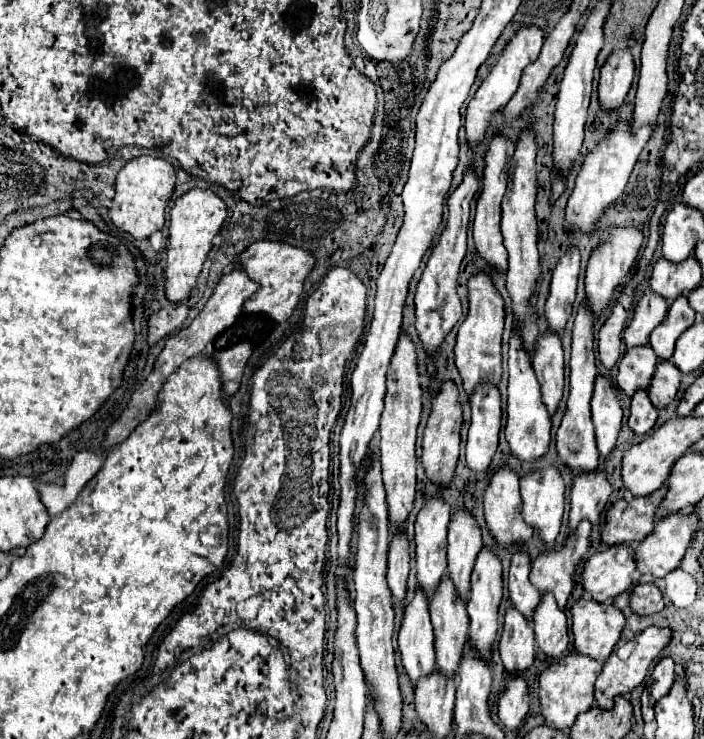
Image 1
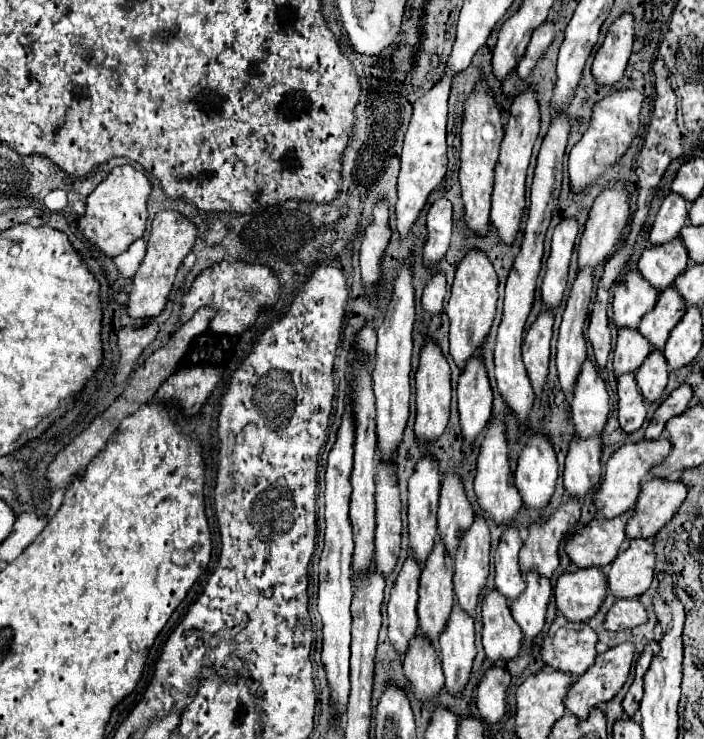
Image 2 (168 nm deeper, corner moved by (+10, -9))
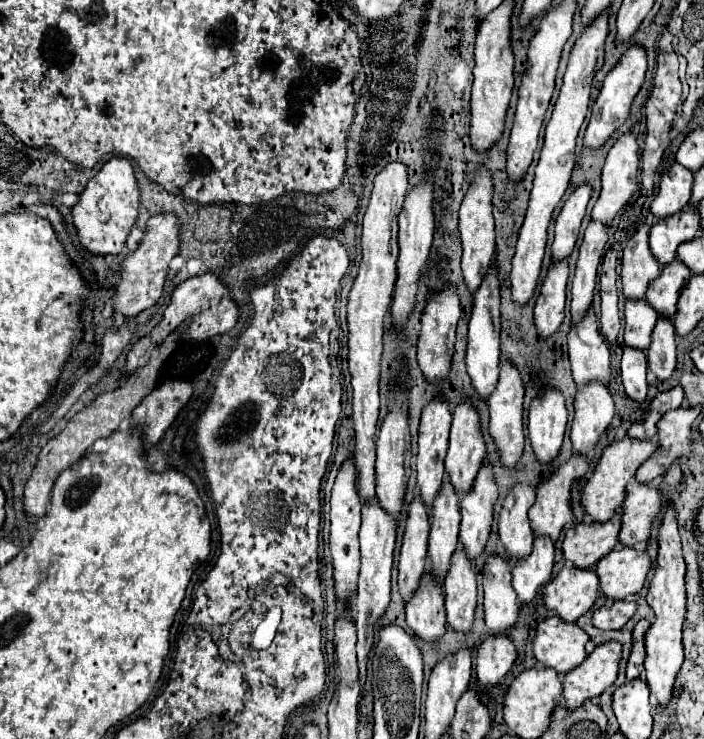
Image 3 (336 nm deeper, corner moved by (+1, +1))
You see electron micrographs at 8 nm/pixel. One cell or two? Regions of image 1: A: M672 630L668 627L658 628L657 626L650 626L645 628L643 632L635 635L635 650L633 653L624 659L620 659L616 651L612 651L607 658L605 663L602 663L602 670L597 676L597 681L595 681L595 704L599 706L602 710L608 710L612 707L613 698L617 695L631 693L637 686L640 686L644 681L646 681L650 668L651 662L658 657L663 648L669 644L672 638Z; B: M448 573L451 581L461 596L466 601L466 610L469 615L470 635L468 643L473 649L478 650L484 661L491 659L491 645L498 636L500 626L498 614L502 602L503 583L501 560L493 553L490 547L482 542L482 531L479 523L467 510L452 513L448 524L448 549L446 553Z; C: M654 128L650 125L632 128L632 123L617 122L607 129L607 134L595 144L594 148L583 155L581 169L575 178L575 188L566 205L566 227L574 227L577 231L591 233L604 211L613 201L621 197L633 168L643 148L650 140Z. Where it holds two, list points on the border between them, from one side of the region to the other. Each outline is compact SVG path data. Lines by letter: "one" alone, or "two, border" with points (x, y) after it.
A: one
B: two, border (483, 544), (474, 560), (466, 600)
C: one

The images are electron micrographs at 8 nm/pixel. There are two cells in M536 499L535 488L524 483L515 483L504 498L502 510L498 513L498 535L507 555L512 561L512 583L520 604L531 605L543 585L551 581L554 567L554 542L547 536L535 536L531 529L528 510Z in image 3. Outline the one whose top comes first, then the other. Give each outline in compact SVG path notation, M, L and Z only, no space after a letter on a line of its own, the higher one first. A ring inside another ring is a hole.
M515 483L498 513L498 535L510 561L523 560L532 552L534 532L528 510L536 499L535 488Z
M535 536L532 552L523 560L512 561L512 583L520 604L531 605L543 585L551 581L554 545L550 537Z

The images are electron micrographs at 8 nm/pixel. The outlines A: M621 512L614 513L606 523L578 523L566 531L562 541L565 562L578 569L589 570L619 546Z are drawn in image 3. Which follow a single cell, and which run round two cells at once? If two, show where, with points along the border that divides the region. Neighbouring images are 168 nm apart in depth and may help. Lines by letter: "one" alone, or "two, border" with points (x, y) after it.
A: one

